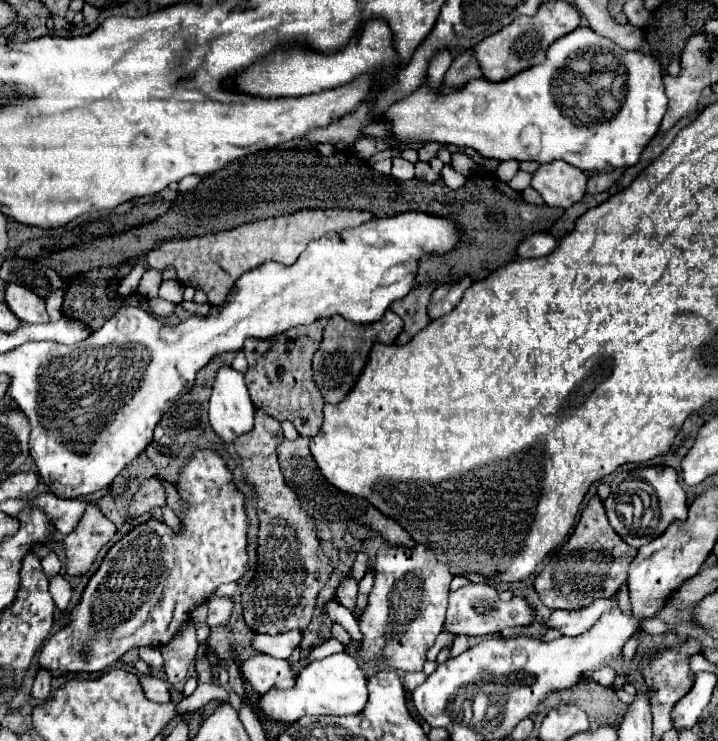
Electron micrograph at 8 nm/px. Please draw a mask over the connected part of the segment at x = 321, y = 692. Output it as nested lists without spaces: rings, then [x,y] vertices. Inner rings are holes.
[[[332,654],[324,660],[310,662],[296,674],[296,684],[288,690],[268,690],[268,694],[260,696],[258,710],[264,718],[292,724],[294,720],[300,720],[306,714],[322,716],[322,714],[334,714],[334,716],[348,716],[362,712],[364,704],[368,700],[366,690],[366,674],[358,666],[356,658],[342,654]]]

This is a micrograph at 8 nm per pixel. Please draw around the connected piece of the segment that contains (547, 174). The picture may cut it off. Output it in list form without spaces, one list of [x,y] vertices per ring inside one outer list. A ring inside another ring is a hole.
[[[564,160],[542,164],[532,178],[532,188],[538,190],[548,206],[570,208],[586,194],[588,176]]]

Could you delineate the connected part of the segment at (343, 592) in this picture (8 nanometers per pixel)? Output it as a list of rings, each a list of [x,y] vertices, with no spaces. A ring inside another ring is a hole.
[[[342,576],[340,582],[338,582],[338,588],[336,588],[336,600],[346,606],[348,610],[354,610],[356,606],[356,596],[358,596],[358,590],[356,590],[356,582],[352,582],[352,578],[348,576]]]

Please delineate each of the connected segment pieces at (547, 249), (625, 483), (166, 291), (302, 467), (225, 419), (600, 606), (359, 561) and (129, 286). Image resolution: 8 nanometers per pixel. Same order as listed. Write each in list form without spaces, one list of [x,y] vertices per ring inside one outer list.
[[[540,232],[540,234],[526,238],[518,246],[518,256],[520,258],[540,258],[540,256],[550,254],[554,248],[556,248],[556,238],[552,238],[546,232]]]
[[[646,466],[620,472],[610,482],[610,496],[604,502],[608,520],[616,534],[630,546],[644,546],[648,540],[660,536],[674,520],[686,518],[686,494],[678,484],[678,474],[670,466]]]
[[[162,282],[160,286],[160,298],[170,300],[174,304],[182,302],[182,292],[184,292],[184,286],[180,282]]]
[[[298,436],[296,440],[284,440],[278,448],[278,460],[280,460],[280,468],[282,468],[282,474],[288,482],[288,486],[296,492],[296,496],[300,498],[300,502],[314,510],[316,514],[324,516],[326,520],[330,522],[356,522],[356,524],[364,524],[364,526],[370,526],[374,530],[380,532],[380,536],[390,544],[390,546],[408,546],[408,550],[412,550],[414,546],[414,540],[410,538],[410,534],[398,524],[394,522],[392,518],[380,514],[368,500],[364,498],[356,498],[356,496],[350,496],[350,494],[344,494],[340,492],[338,488],[334,488],[330,482],[326,482],[326,478],[322,476],[322,472],[318,470],[310,450],[308,450],[308,438],[304,436]]]
[[[224,364],[216,372],[210,396],[210,424],[224,442],[250,432],[254,426],[254,404],[250,400],[244,376]]]
[[[614,594],[612,598],[598,598],[592,602],[592,606],[586,606],[584,610],[554,610],[548,626],[558,628],[566,636],[580,636],[590,630],[590,626],[594,626],[600,616],[614,608],[618,608],[618,594]]]
[[[358,552],[356,562],[354,562],[354,570],[352,570],[352,576],[354,576],[356,580],[360,580],[362,576],[365,576],[368,561],[368,554],[366,554],[366,552]]]
[[[138,260],[136,262],[136,266],[132,268],[132,272],[120,282],[120,288],[118,288],[118,294],[120,296],[130,296],[134,290],[136,290],[136,286],[138,286],[138,282],[140,282],[140,278],[142,278],[142,274],[146,272],[146,264],[142,262],[142,260]]]

